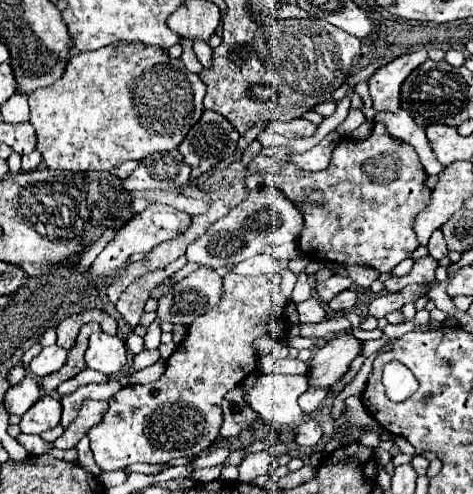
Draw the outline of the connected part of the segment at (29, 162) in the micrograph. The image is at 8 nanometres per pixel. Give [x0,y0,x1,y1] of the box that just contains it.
[23,151,43,171]

